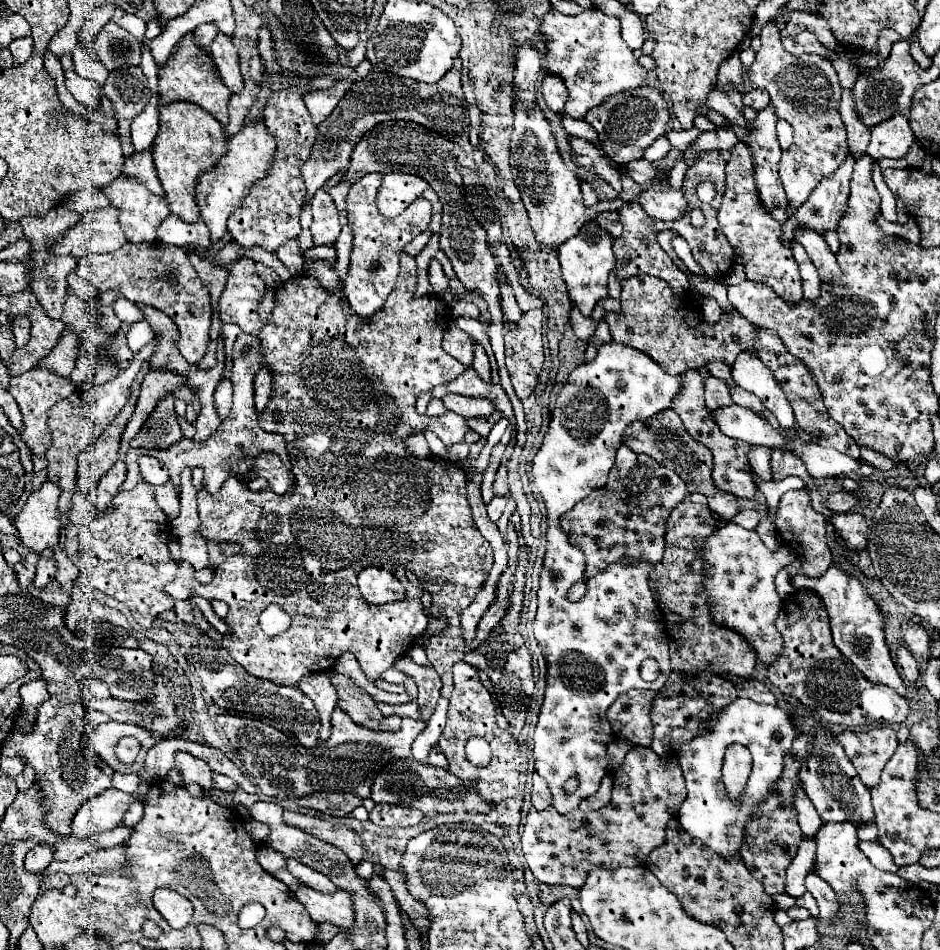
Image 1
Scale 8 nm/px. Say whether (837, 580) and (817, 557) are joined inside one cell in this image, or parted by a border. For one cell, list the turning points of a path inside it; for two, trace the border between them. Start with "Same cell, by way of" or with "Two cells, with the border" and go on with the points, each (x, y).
Two cells, with the border (802, 573), (805, 576), (811, 578), (818, 578), (821, 577), (832, 565), (834, 565)

